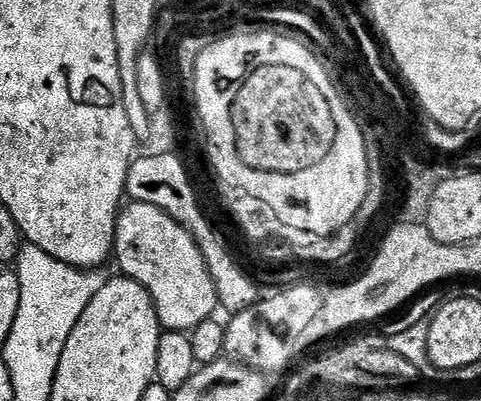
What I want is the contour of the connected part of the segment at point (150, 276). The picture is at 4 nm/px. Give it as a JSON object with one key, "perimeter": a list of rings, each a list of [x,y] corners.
{"perimeter":[[[132,201],[116,216],[114,263],[120,266],[119,274],[123,278],[138,281],[138,285],[148,290],[163,330],[191,333],[196,326],[202,325],[217,314],[216,286],[202,257],[202,249],[196,244],[195,237],[181,223],[174,221],[174,217],[170,217],[154,205]]]}

